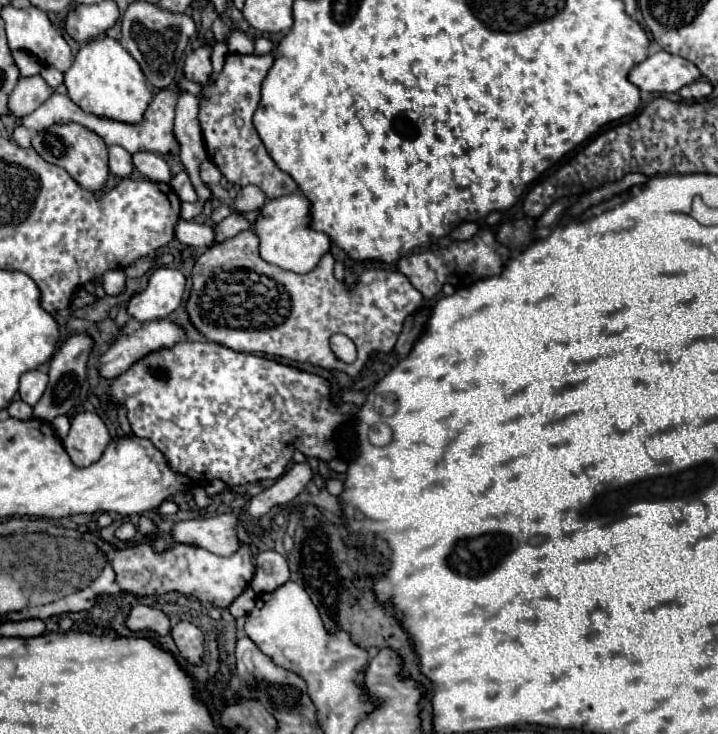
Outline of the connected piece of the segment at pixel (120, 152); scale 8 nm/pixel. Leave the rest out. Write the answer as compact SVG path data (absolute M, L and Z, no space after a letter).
M109 146L109 170L113 176L125 178L133 170L131 154L121 146Z

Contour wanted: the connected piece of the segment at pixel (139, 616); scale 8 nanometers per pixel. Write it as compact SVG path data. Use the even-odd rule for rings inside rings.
M135 606L131 608L129 612L129 618L125 620L125 624L131 628L131 630L153 630L161 636L165 636L169 632L169 620L163 612L155 610L155 608L149 608L149 606Z

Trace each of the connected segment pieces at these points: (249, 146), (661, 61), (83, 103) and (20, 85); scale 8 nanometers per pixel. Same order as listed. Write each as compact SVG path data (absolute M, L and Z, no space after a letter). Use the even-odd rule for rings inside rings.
M227 54L225 66L211 86L201 90L201 108L199 108L199 122L203 130L205 148L209 150L209 158L217 164L221 174L239 186L253 184L263 190L267 200L279 198L285 194L297 192L297 184L287 174L285 186L285 172L281 172L275 162L269 158L257 130L253 128L253 112L261 98L261 82L267 70L273 64L273 56L241 56L241 54Z
M659 50L629 72L629 82L643 92L677 92L699 76L701 72L693 62Z
M113 38L93 40L75 56L73 66L65 72L65 86L69 98L87 114L97 118L107 118L125 124L137 124L143 120L143 114L151 102L151 92L147 80L133 60L133 56Z
M31 76L31 78L19 78L11 98L9 98L9 114L15 118L23 118L25 114L31 114L45 98L49 98L53 90L45 84L41 76Z

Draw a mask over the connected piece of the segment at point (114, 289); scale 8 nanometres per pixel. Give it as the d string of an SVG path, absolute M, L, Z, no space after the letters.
M109 270L103 274L103 290L109 296L115 296L125 290L125 274L123 270Z

